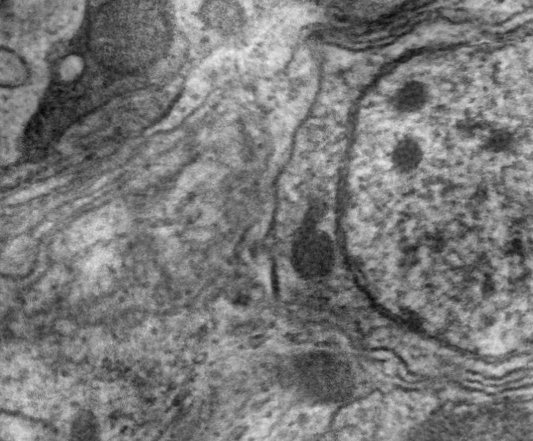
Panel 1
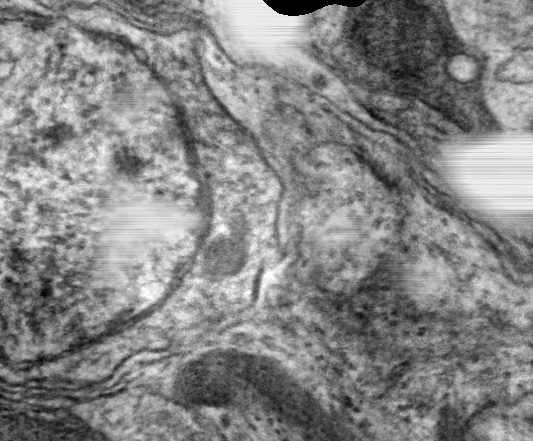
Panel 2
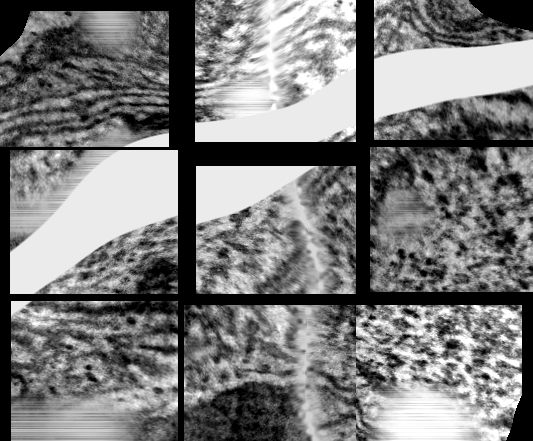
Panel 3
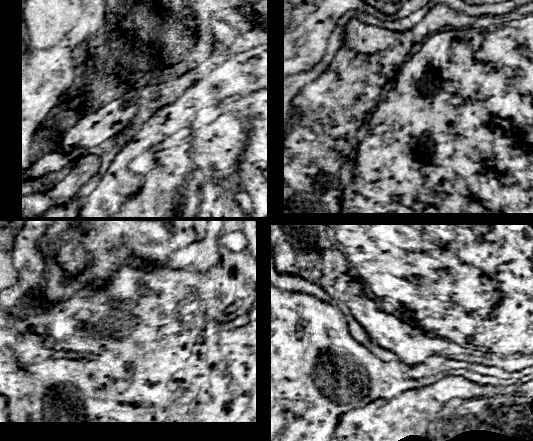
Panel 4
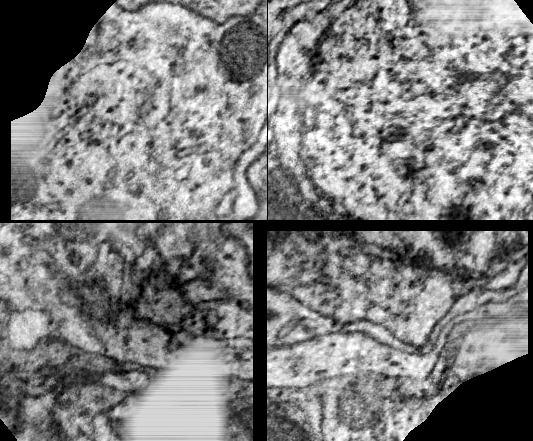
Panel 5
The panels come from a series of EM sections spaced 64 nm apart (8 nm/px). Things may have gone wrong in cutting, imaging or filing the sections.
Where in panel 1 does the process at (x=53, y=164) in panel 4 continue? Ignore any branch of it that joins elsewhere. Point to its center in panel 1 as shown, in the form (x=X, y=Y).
(x=17, y=174)

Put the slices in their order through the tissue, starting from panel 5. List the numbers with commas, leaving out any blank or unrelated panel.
5, 4, 1, 2, 3

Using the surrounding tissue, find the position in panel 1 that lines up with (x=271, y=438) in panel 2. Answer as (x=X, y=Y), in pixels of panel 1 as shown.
(x=253, y=435)

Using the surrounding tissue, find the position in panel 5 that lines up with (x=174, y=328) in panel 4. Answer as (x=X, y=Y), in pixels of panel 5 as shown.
(x=134, y=179)

